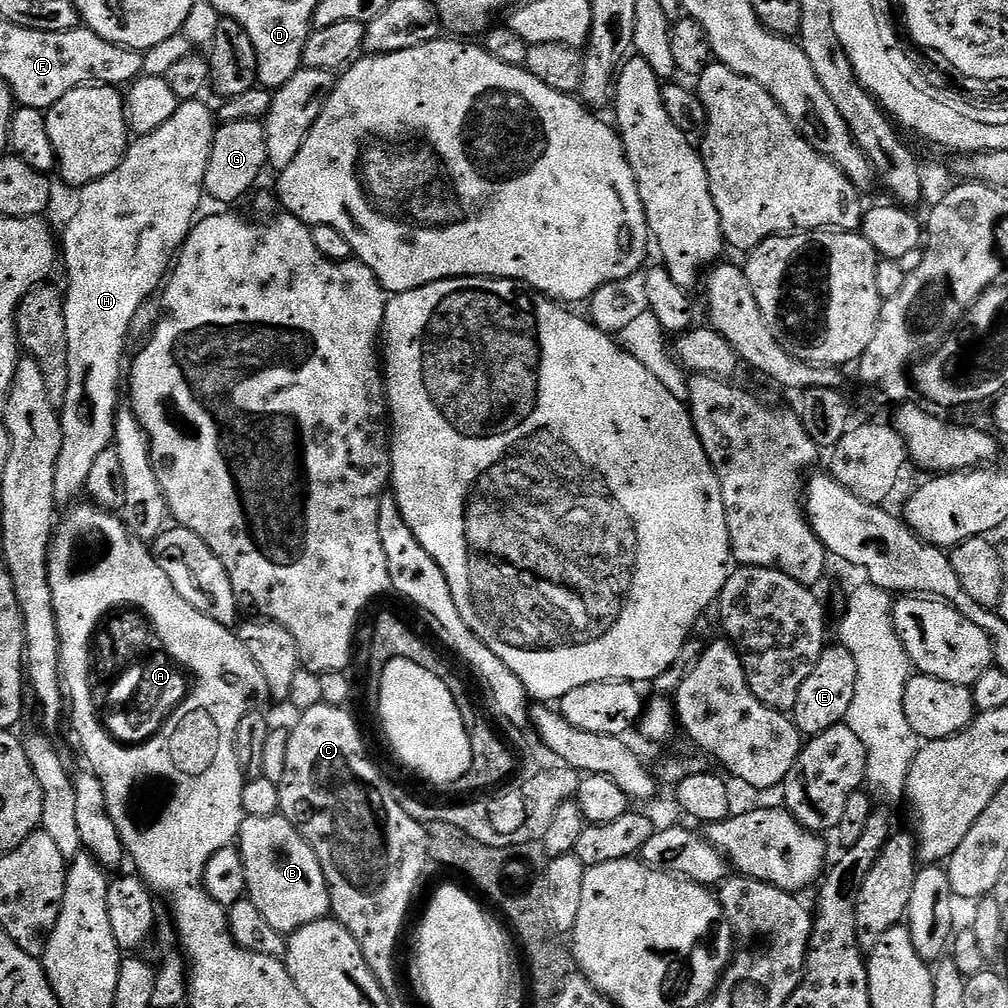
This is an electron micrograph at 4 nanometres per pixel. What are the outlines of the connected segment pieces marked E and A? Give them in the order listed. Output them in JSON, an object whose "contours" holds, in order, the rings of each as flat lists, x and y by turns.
{"contours":[[[839,646,825,647,818,658,818,666,814,666,814,670,810,670,810,678,802,682,798,702,790,713,801,737,811,738,830,730,830,726,845,723,850,702,854,702,854,686,858,686,858,665,854,662,854,654]],[[153,630,139,654,138,670,115,677,103,693,104,708,108,711,106,739,123,752,140,752,140,748,148,748,148,744,160,740,164,728,176,720,180,708,185,708,188,700,196,697,195,679,186,661,168,648,166,636]]]}

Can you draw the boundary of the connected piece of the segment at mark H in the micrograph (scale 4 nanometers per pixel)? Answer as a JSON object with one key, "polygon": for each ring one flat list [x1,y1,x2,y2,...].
{"polygon":[[200,98,183,101,178,110,174,110,174,118,158,126,154,134,136,136,128,145,124,161,114,171,79,189,80,205,72,221,64,228,62,268,64,264,68,271,68,288,64,297,68,393,60,412,63,452,59,455,59,470,55,476,57,505,72,506,81,499,88,487,90,470,94,470,94,462,98,462,98,454,113,447,116,409,122,404,120,367,124,364,124,347,132,332,134,316,144,303,157,295,158,289,165,283,174,253,184,243,198,219,196,211,200,208,200,196,202,200,205,195,206,166,210,162,210,150,218,127,213,109,211,112,204,102]]}

